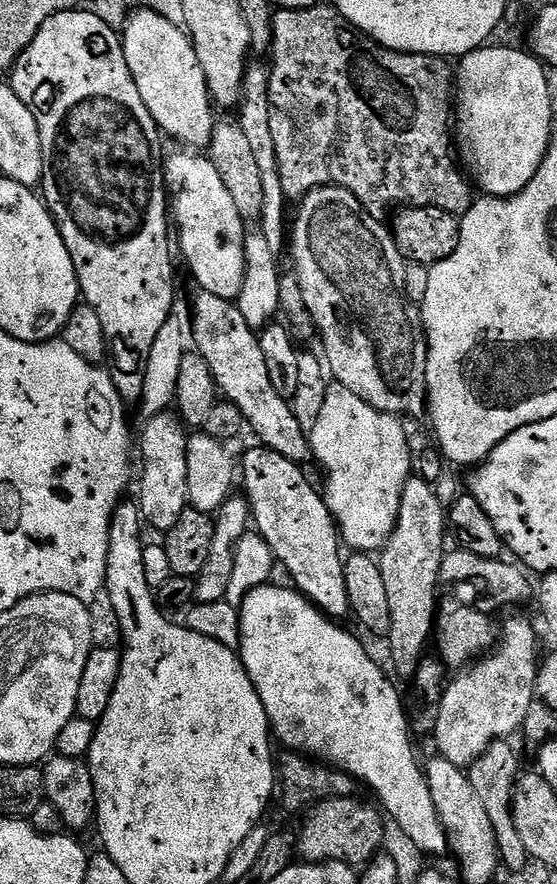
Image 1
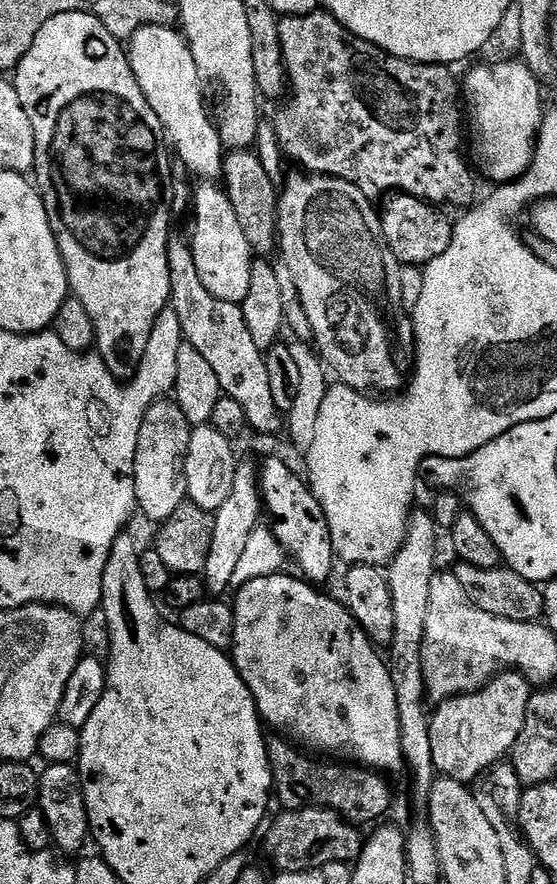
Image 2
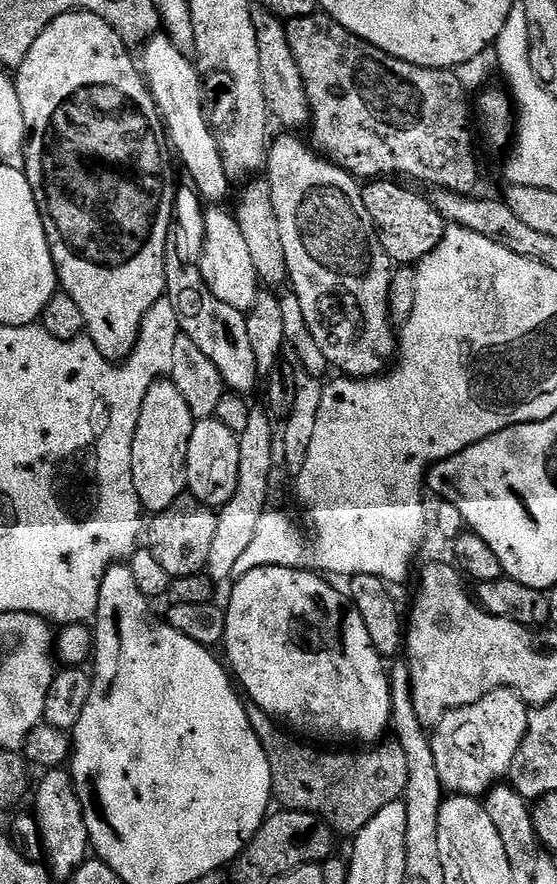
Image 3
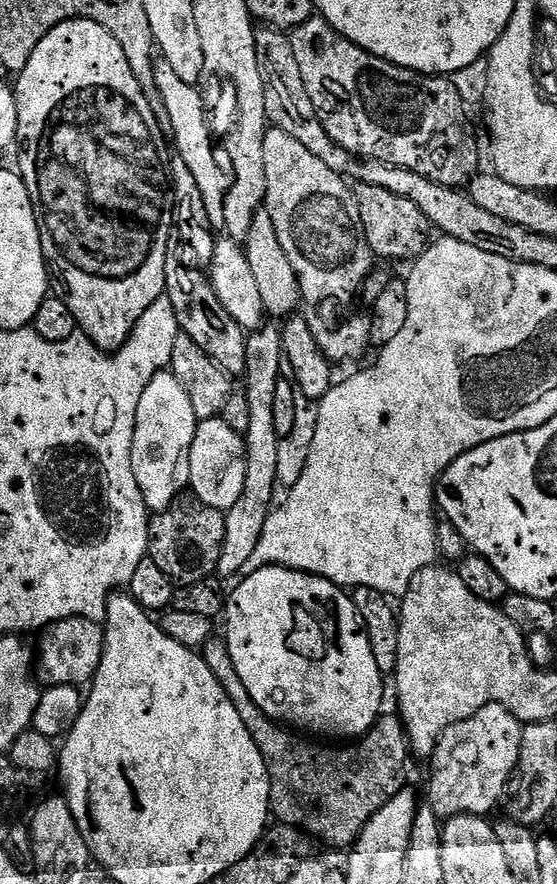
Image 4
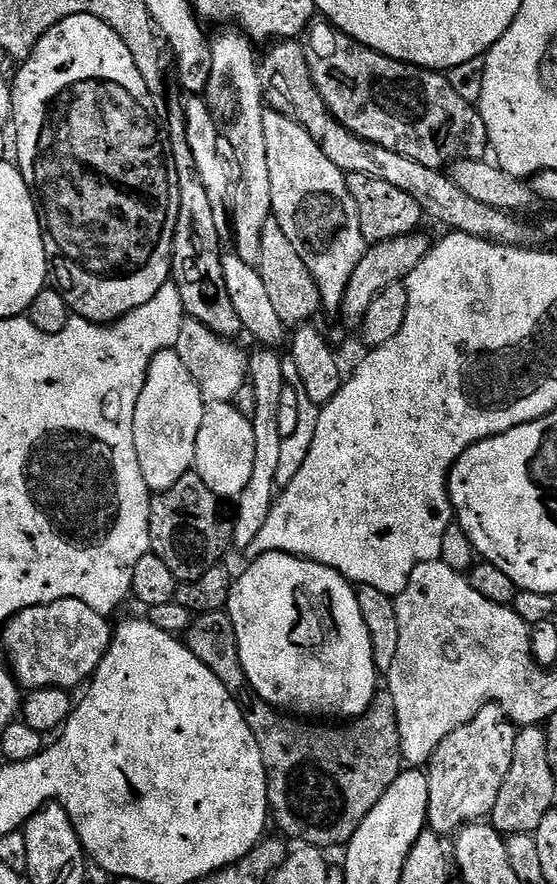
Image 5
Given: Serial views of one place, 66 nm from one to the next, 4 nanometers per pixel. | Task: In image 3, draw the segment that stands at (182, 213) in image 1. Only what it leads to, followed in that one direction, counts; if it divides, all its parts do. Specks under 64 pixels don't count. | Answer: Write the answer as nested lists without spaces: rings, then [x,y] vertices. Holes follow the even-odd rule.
[[[209,207],[204,214],[206,238],[204,253],[200,259],[200,273],[206,286],[215,296],[219,296],[222,302],[247,314],[256,305],[262,285],[256,276],[254,262],[250,259],[250,249],[246,246],[246,238],[242,238],[242,230],[235,215],[231,211],[223,212],[220,208],[223,207]]]

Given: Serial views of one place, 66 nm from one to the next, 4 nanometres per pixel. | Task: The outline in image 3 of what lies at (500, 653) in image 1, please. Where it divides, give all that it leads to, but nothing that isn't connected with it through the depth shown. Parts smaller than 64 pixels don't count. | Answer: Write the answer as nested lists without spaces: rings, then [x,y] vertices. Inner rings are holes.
[[[496,688],[478,702],[447,712],[442,722],[435,725],[431,733],[434,762],[438,766],[438,778],[442,782],[445,793],[480,798],[497,787],[503,781],[500,779],[503,776],[505,779],[512,771],[512,763],[526,734],[529,711],[529,705],[524,703],[524,699],[518,695],[516,689]]]

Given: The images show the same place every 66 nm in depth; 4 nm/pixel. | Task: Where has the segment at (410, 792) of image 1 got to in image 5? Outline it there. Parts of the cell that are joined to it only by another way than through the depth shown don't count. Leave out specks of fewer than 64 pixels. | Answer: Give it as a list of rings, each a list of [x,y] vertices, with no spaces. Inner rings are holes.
[[[265,552],[264,555],[255,557],[251,563],[252,565],[241,576],[237,575],[235,577],[226,609],[234,626],[234,634],[238,642],[238,654],[242,662],[247,687],[249,689],[253,688],[261,696],[259,699],[263,703],[271,704],[273,708],[285,714],[295,714],[300,718],[324,718],[320,716],[355,718],[368,711],[368,708],[372,705],[372,699],[374,699],[378,691],[378,685],[376,685],[378,673],[374,662],[371,632],[367,628],[366,621],[362,616],[362,610],[359,608],[357,589],[352,581],[347,580],[345,576],[338,574],[324,564],[316,564],[312,560],[304,559],[302,556],[291,556],[288,552]]]

